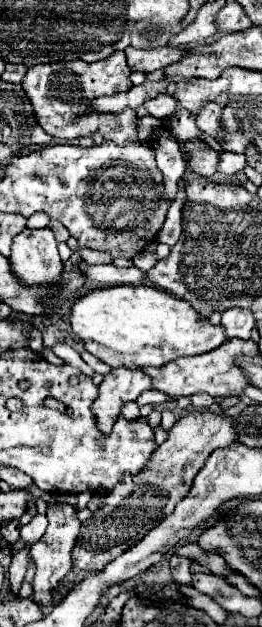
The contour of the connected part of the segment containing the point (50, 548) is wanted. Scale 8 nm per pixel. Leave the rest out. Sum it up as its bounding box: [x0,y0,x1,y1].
[31,504,81,610]

